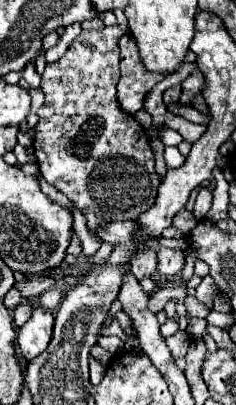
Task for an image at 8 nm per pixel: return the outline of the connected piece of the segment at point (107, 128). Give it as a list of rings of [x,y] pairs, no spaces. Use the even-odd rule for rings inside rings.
[[[119,25],[103,27],[101,31],[81,31],[79,37],[69,45],[67,53],[55,61],[47,63],[41,75],[41,91],[45,93],[45,103],[39,109],[39,123],[35,135],[35,159],[43,179],[57,191],[67,195],[73,205],[85,215],[87,229],[97,235],[103,223],[113,221],[137,221],[143,211],[151,209],[161,183],[155,171],[155,157],[151,151],[151,137],[145,127],[129,113],[119,107],[117,83],[119,83],[119,39],[124,35]]]

